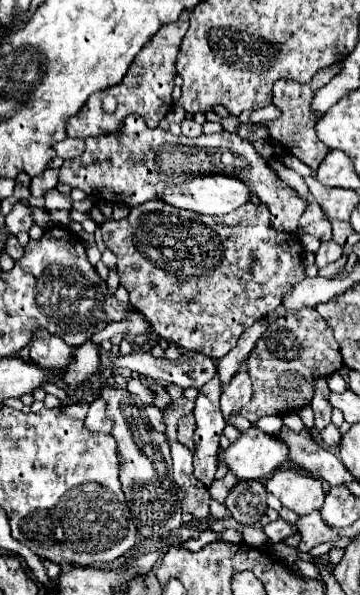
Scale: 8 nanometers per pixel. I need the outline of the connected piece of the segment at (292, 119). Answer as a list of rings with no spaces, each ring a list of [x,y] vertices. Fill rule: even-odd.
[[[341,64],[323,68],[307,84],[299,84],[299,82],[291,82],[291,80],[275,82],[275,86],[273,86],[273,106],[277,106],[281,110],[281,116],[277,120],[261,122],[269,130],[269,140],[285,146],[293,156],[297,156],[303,164],[307,164],[313,170],[319,168],[319,164],[325,158],[325,154],[329,152],[329,148],[323,142],[319,142],[319,138],[315,134],[315,122],[319,120],[319,116],[315,116],[315,112],[311,108],[311,100],[321,86],[325,86],[333,76],[337,76],[341,72],[341,68],[343,68]]]

